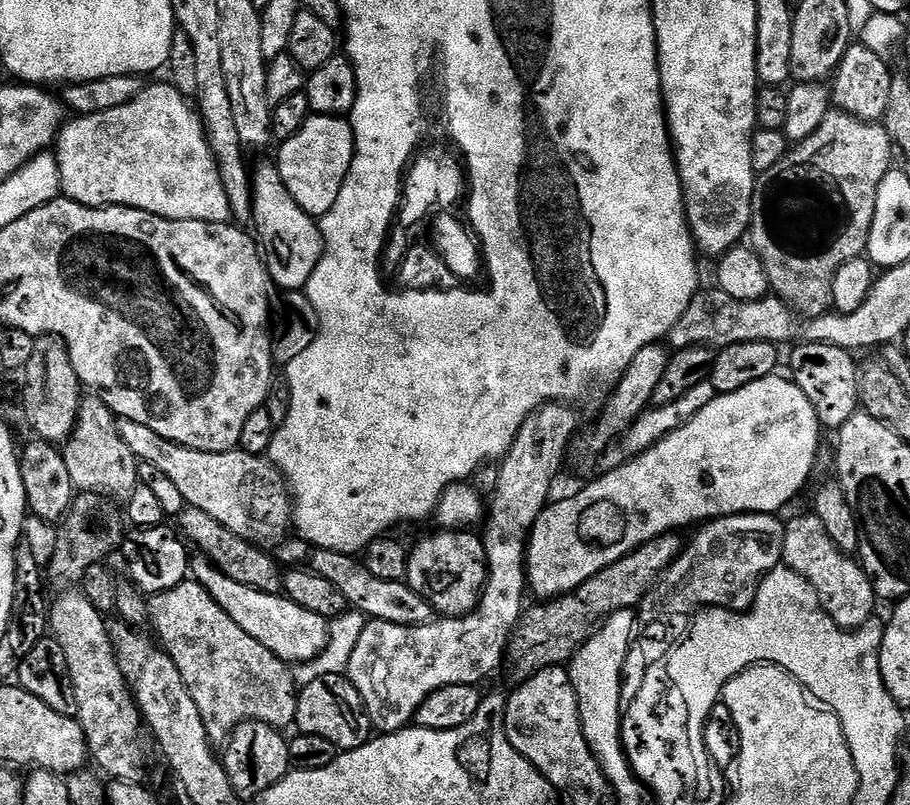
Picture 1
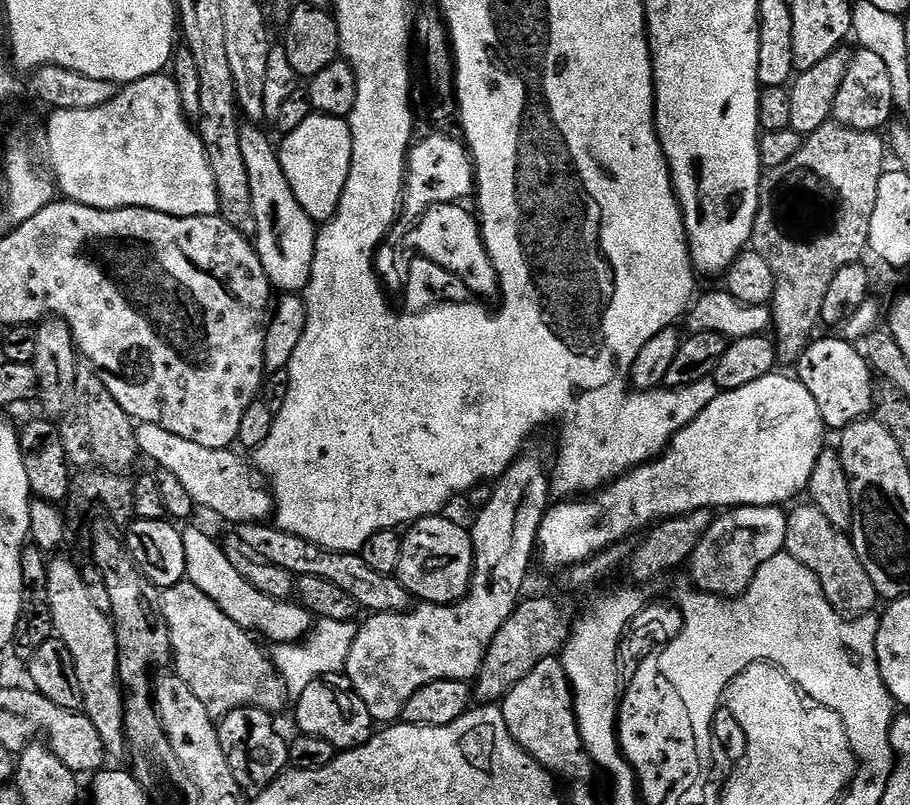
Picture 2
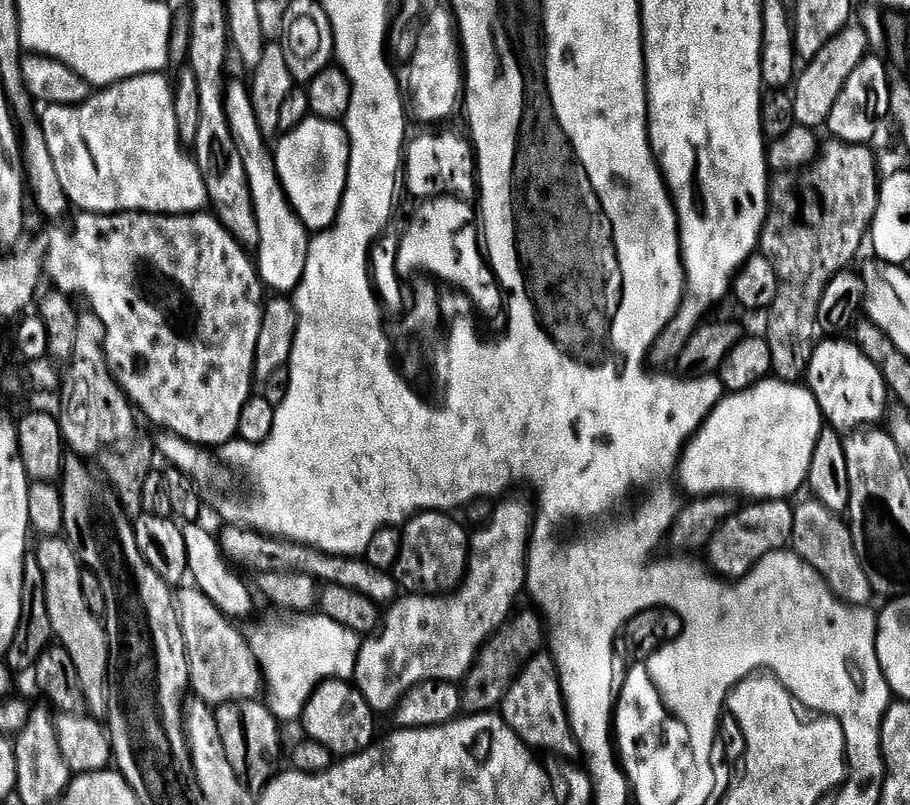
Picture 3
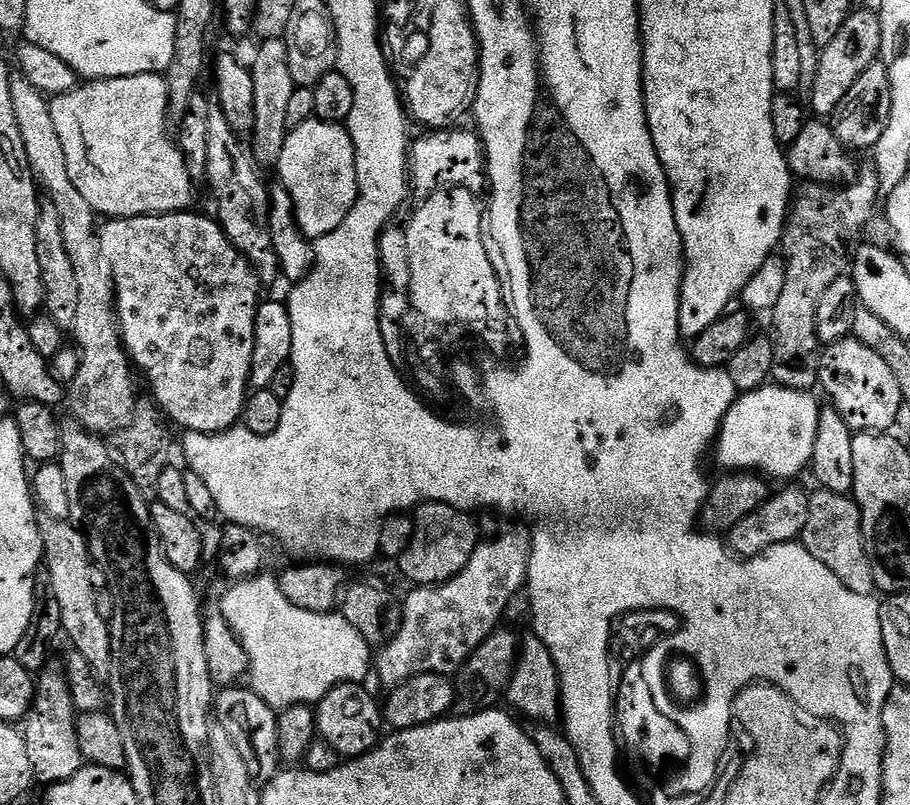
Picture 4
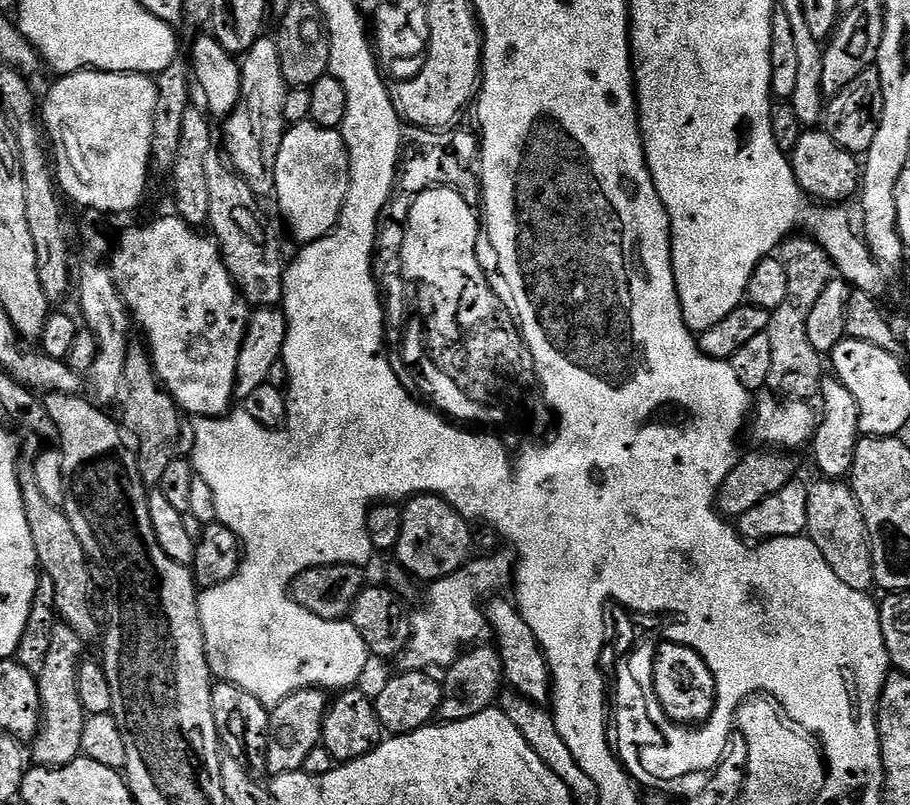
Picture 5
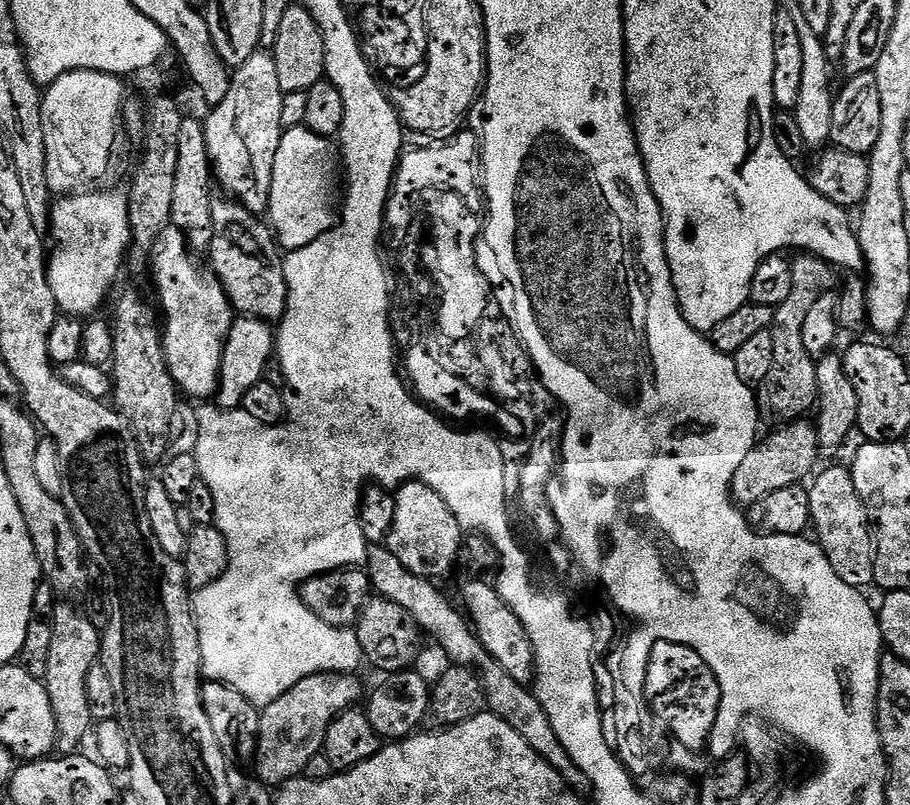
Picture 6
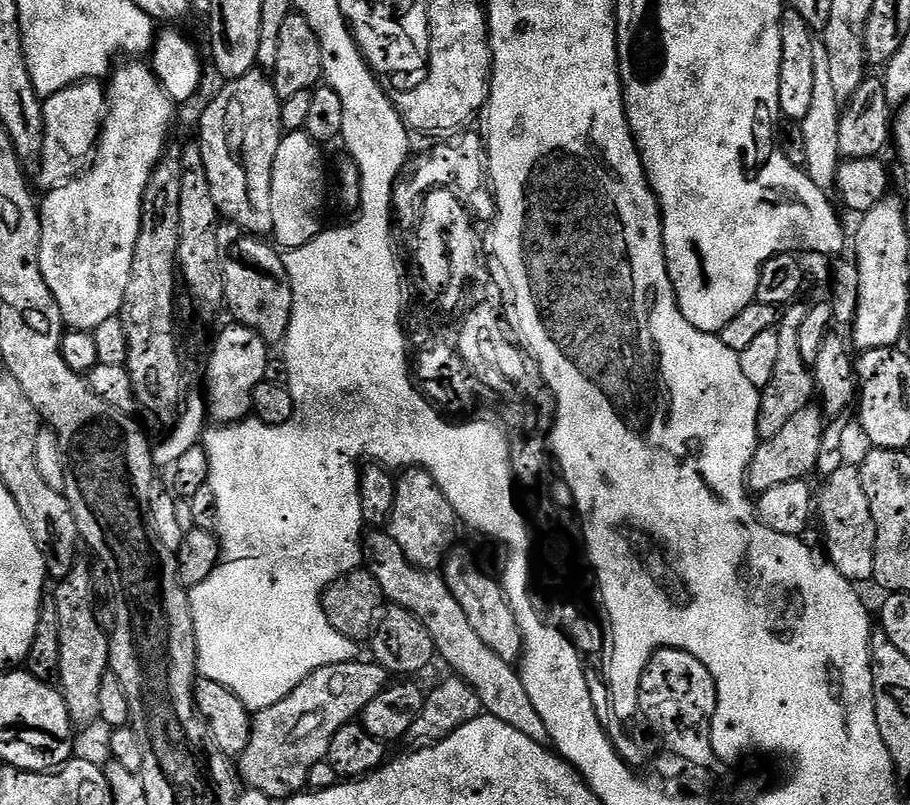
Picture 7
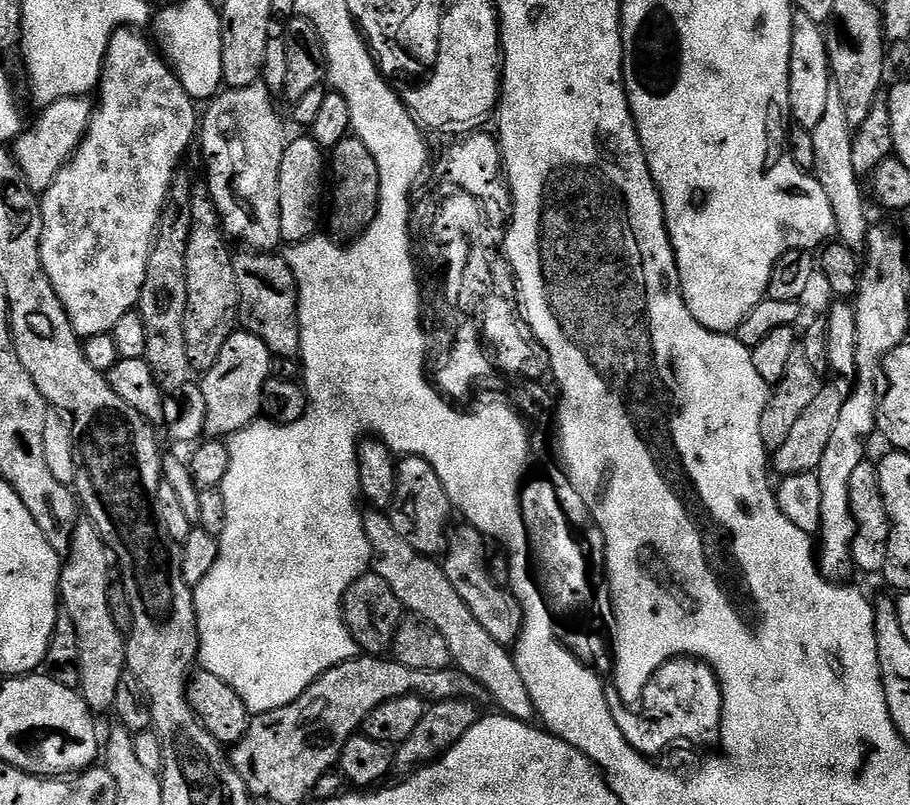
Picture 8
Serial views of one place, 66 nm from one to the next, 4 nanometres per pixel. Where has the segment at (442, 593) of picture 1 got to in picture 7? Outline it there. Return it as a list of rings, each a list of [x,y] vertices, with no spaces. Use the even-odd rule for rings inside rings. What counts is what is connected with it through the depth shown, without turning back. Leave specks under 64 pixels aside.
[[[415,467],[405,468],[399,473],[390,531],[410,563],[416,568],[437,569],[453,547],[456,524],[455,505],[449,502],[428,471]]]

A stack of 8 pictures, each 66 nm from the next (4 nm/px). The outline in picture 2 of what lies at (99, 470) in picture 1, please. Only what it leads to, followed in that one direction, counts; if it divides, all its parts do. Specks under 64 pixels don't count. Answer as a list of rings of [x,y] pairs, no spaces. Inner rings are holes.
[[[82,364],[77,367],[75,384],[64,418],[64,422],[59,425],[60,436],[73,467],[124,474],[138,457],[132,418],[118,406],[114,396],[106,390],[99,373],[91,365]]]

